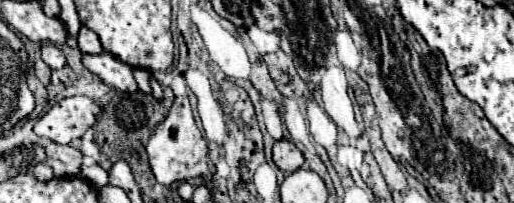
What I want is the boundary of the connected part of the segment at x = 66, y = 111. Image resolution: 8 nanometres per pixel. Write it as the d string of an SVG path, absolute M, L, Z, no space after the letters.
M86 96L64 98L36 120L34 134L56 144L70 144L96 122L96 112L98 106Z

